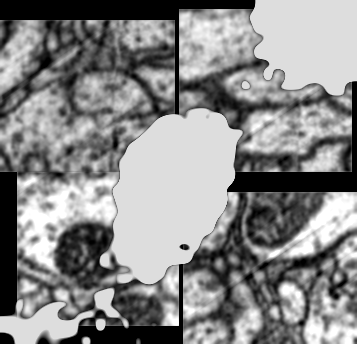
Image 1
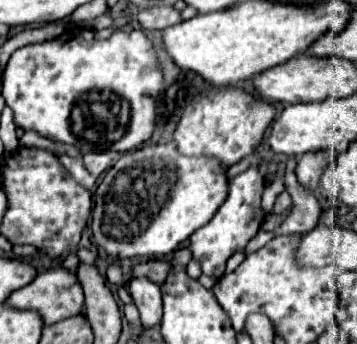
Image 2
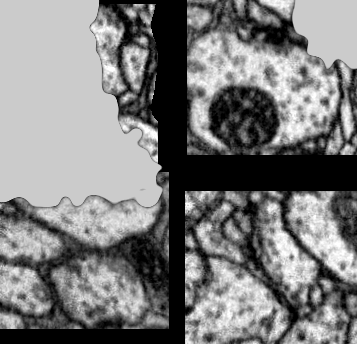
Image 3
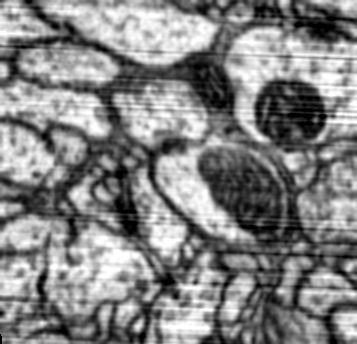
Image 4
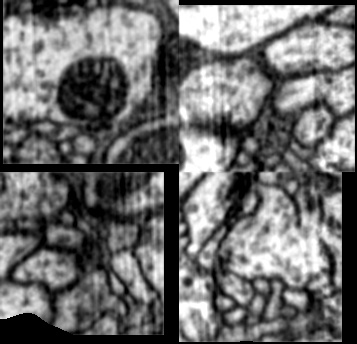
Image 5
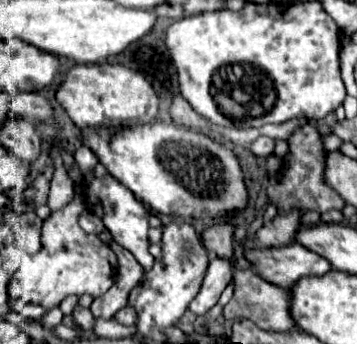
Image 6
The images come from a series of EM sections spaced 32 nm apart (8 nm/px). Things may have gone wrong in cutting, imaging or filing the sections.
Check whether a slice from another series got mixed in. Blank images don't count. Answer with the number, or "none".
none

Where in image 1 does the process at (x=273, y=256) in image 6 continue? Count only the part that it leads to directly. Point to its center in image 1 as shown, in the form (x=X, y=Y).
(x=197, y=294)

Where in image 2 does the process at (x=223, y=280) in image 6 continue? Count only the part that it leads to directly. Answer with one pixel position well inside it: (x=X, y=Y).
(x=147, y=296)

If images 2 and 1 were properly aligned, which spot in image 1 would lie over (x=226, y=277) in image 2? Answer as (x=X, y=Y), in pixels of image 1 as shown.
(x=6, y=114)

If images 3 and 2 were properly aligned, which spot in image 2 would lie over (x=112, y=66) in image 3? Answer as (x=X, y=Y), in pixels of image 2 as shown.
(x=17, y=210)

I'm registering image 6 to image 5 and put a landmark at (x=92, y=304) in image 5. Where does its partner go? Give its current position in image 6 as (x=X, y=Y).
(x=255, y=307)

